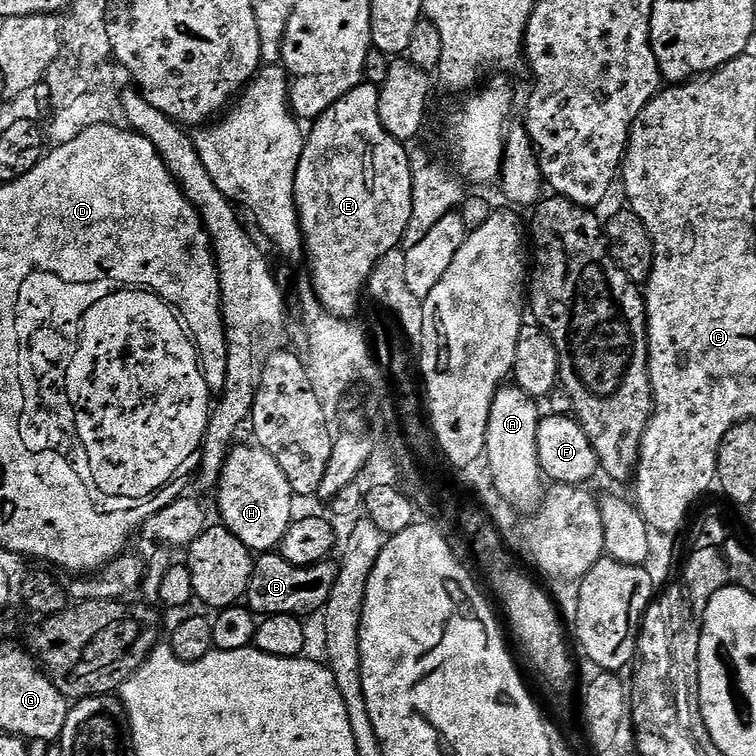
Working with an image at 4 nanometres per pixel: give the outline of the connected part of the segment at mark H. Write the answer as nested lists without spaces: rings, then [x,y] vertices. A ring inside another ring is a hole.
[[[259,446],[252,448],[233,447],[228,455],[228,460],[224,464],[221,472],[218,491],[214,499],[220,503],[220,516],[223,527],[229,528],[236,537],[247,546],[249,552],[253,554],[271,553],[284,539],[286,530],[292,525],[294,513],[292,513],[292,500],[294,493],[286,474],[282,474],[282,466],[268,451]]]

